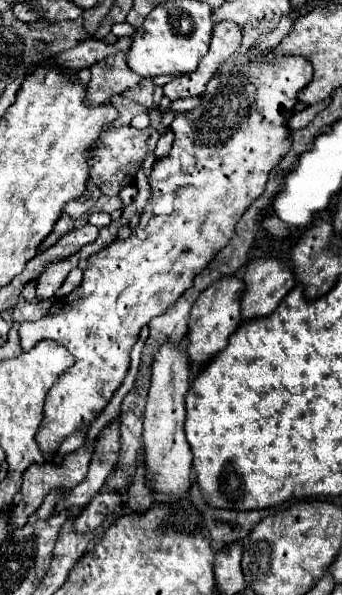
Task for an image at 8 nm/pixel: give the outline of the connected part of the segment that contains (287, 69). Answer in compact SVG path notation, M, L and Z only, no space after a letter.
M244 55L242 59L238 59L238 61L234 63L232 69L226 69L226 71L222 71L222 73L216 73L214 79L206 85L206 91L204 91L204 103L202 103L200 107L192 109L192 111L178 113L176 119L172 121L172 125L170 125L170 129L174 131L174 143L172 143L172 149L170 149L170 153L168 153L164 159L158 159L158 161L154 163L154 169L152 169L152 175L150 175L152 199L150 199L150 203L144 207L144 211L142 211L142 215L140 215L140 223L138 223L138 227L134 229L134 233L130 235L130 239L126 239L126 241L118 241L118 239L116 239L114 243L110 243L110 245L104 247L102 251L98 251L98 253L94 253L94 255L88 257L88 267L86 267L86 271L84 271L84 279L82 279L80 287L74 289L70 295L56 299L56 301L62 301L62 303L70 303L66 309L58 309L58 311L54 309L54 311L50 311L46 317L42 317L40 321L26 321L26 323L20 323L20 331L18 331L18 335L20 335L20 345L22 345L24 351L30 349L30 345L36 345L36 343L42 341L42 339L54 339L54 341L58 341L60 345L64 345L64 347L74 355L74 359L76 359L74 365L72 365L72 367L70 367L70 369L68 369L68 371L54 383L54 387L50 389L50 393L48 393L48 397L46 397L46 403L44 403L44 419L42 419L40 429L38 429L38 433L36 433L36 443L40 445L40 449L42 449L46 461L52 461L52 459L54 459L54 453L58 451L58 447L62 445L62 441L64 441L68 435L72 435L72 433L76 433L76 431L88 431L90 425L92 425L92 421L94 421L94 419L104 411L104 407L110 403L112 393L122 385L122 381L124 381L124 377L126 377L126 371L128 371L128 367L130 367L130 351L132 351L134 343L138 341L138 333L140 333L140 329L142 329L144 325L148 325L148 321L150 321L152 317L166 313L166 309L172 307L172 305L176 303L176 299L178 299L178 297L192 285L194 277L196 277L202 269L206 269L206 265L214 259L214 255L230 243L230 239L232 239L232 235L234 235L234 227L236 227L236 223L240 221L240 217L244 215L244 211L250 207L250 203L256 201L256 199L262 195L262 191L264 191L264 187L266 187L266 181L268 181L268 173L274 169L274 165L278 165L280 157L284 157L286 151L290 149L290 133L288 133L288 129L286 129L286 117L284 117L284 111L290 111L290 109L296 105L294 97L298 95L298 89L304 89L304 87L310 83L310 77L312 77L310 63L308 63L308 61L302 61L302 57L272 57L272 55L266 55L266 57L258 59L258 61L248 61L248 57Z

